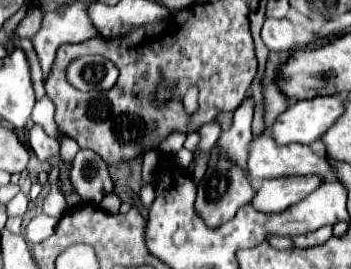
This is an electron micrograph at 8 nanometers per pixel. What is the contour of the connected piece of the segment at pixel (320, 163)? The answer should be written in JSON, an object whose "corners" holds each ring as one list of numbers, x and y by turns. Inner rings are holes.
{"corners":[[260,134,252,140,252,150,248,158,250,178,252,180,266,180,266,178,282,178,282,176,318,176,328,180,334,174,334,166,328,158,318,156,310,146,304,144,286,144,278,146,270,134]]}

